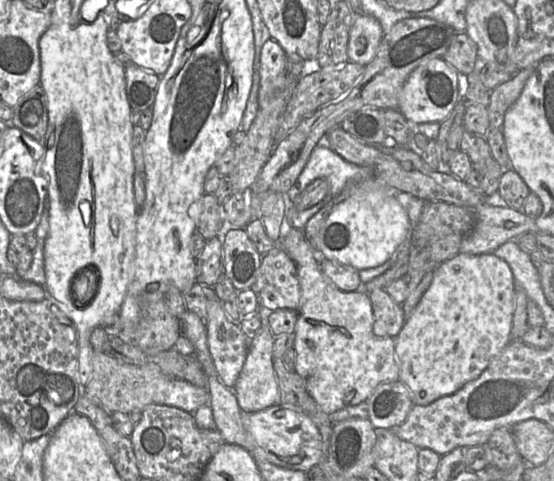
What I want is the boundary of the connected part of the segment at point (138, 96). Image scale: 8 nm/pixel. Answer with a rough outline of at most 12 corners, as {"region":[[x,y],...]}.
{"region":[[125,66],[132,110],[151,108],[160,76]]}

